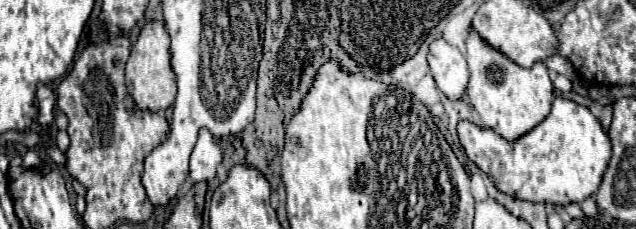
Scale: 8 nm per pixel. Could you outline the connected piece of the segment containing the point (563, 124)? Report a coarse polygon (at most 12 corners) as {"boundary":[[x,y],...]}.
{"boundary":[[555,97],[507,141],[459,121],[467,157],[499,191],[581,203],[611,143],[587,107]]}

